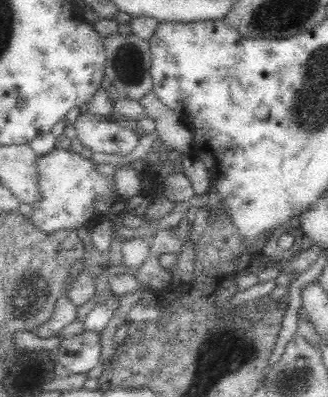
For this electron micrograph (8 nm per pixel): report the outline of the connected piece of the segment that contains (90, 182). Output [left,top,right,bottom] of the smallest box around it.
[29,148,131,233]

